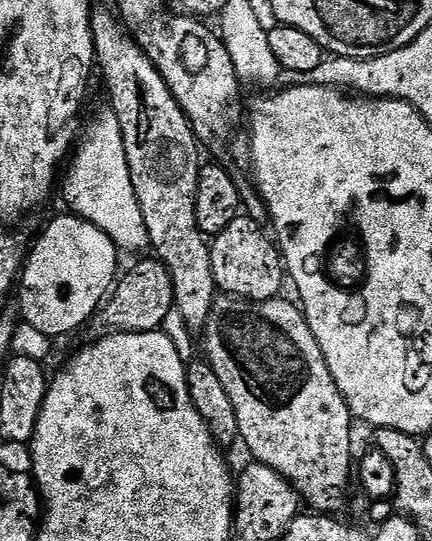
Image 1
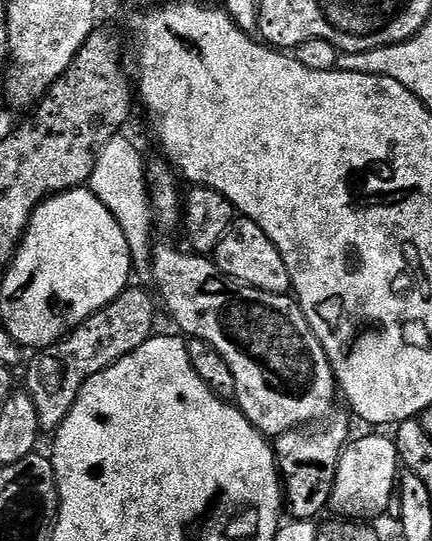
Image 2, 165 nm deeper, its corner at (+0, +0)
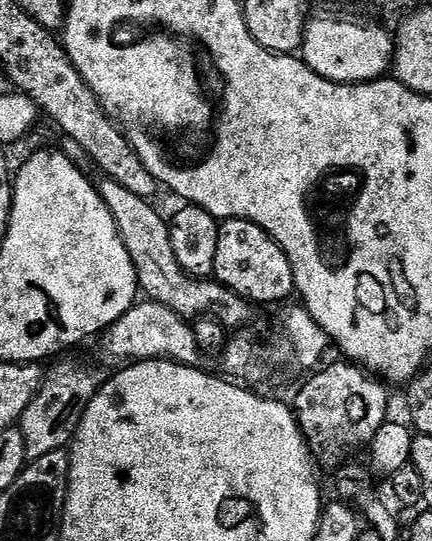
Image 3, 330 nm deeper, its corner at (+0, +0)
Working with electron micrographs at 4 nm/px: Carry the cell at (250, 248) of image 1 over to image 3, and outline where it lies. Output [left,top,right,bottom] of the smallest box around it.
[212,220,296,306]

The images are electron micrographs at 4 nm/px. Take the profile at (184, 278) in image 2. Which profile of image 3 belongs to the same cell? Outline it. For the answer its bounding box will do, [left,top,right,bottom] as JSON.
[98,178,254,330]

